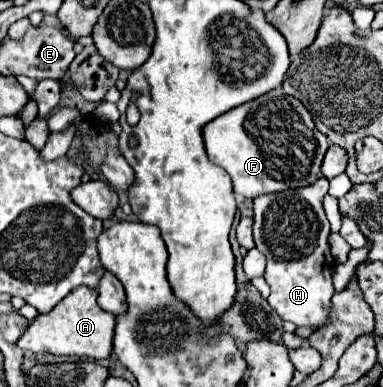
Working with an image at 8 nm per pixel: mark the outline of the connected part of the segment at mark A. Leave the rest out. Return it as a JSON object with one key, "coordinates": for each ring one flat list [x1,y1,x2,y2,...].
{"coordinates":[[78,286,54,310,48,314,38,314,36,320,30,322,20,336,18,346,28,352,50,352,62,356,88,356,92,360,106,360,112,354,114,326,116,316,96,304,96,290]]}

